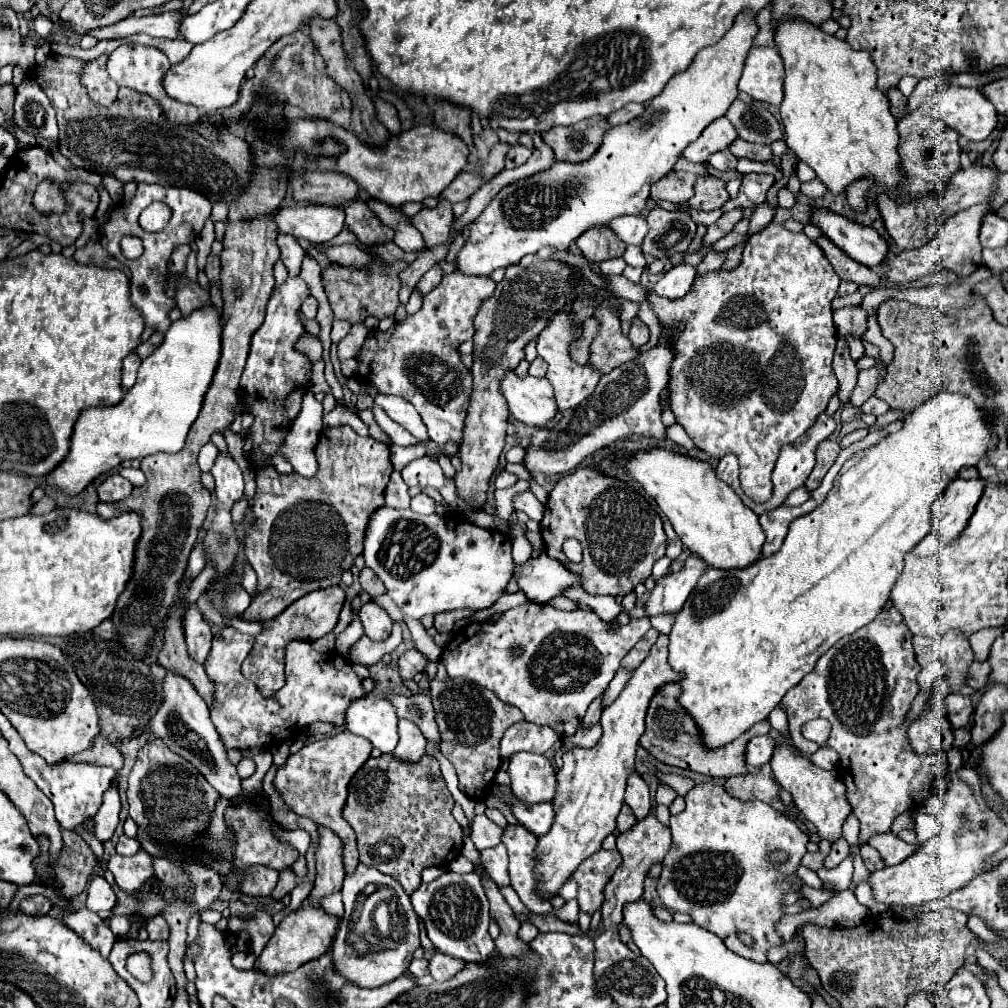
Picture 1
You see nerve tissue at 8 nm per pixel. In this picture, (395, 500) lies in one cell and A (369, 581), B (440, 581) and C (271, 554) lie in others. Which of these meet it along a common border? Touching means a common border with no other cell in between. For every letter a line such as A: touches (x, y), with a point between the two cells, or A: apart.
A: apart
B: touches (395, 508)
C: touches (385, 488)

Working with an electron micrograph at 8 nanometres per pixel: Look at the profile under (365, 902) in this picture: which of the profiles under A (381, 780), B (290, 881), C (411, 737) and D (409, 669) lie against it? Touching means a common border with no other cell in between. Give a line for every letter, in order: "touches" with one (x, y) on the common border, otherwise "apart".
A: touches (387, 875)
B: apart
C: apart
D: apart

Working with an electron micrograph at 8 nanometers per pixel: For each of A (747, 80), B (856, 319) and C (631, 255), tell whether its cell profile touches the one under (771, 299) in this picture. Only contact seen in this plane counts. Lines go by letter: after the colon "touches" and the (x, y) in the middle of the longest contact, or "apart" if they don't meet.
A: apart
B: touches (833, 322)
C: apart

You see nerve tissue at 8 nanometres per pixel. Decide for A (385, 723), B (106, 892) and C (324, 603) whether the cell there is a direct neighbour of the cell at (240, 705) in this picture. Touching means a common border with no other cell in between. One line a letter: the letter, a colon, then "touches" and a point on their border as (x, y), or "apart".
A: touches (348, 707)
B: apart
C: touches (284, 667)

